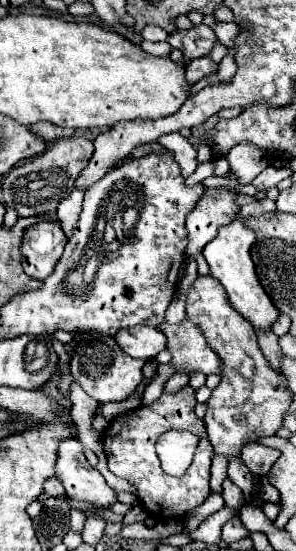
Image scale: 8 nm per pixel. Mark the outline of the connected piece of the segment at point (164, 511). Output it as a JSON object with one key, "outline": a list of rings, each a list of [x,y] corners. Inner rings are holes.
{"outline":[[[183,386],[175,394],[169,394],[163,390],[159,400],[155,400],[153,404],[141,406],[137,410],[119,414],[103,430],[103,446],[105,446],[105,454],[107,454],[109,472],[115,476],[127,478],[133,486],[137,486],[141,506],[155,520],[183,518],[193,508],[203,504],[209,496],[209,468],[211,468],[211,458],[213,458],[213,446],[209,444],[209,440],[205,436],[203,420],[199,420],[193,412],[195,402],[197,402],[195,390],[191,386]],[[167,430],[189,430],[195,436],[199,436],[199,446],[195,450],[193,464],[179,478],[167,476],[161,470],[159,458],[155,454],[155,442]]]}

